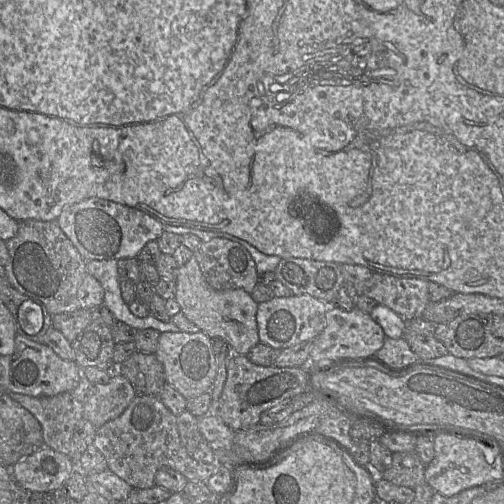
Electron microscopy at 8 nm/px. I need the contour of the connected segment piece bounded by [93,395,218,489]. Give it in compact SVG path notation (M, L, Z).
M136 395L120 416L97 428L93 444L104 456L108 469L127 482L133 489L154 487L155 474L162 467L169 467L181 473L188 481L204 482L218 470L217 463L199 462L188 454L179 437L177 416L172 414L157 396Z

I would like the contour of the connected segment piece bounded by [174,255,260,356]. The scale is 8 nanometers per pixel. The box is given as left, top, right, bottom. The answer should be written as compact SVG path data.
M193 255L179 267L176 277L175 300L181 312L208 337L219 337L226 341L233 353L246 355L260 343L256 313L258 303L243 289L215 290L205 280Z

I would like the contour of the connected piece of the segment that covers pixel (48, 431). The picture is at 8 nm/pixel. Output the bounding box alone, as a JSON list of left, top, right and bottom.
[8,392,83,455]

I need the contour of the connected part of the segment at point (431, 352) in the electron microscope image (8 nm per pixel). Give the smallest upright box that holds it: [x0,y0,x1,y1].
[403,316,448,360]

